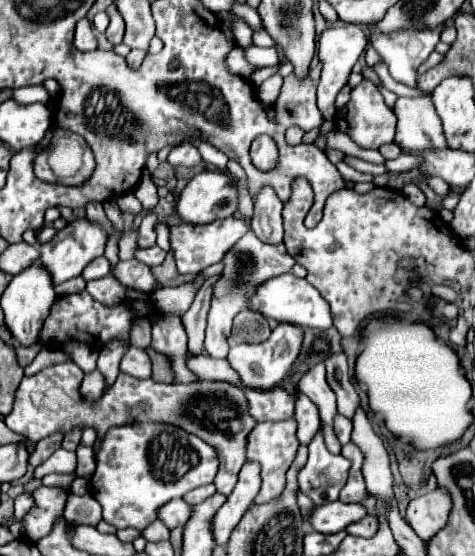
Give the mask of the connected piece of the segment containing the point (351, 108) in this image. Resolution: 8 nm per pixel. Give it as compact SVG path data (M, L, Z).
M362 79L352 89L352 97L346 103L346 121L346 133L364 149L378 149L394 141L396 115L386 107L380 89L368 79Z

